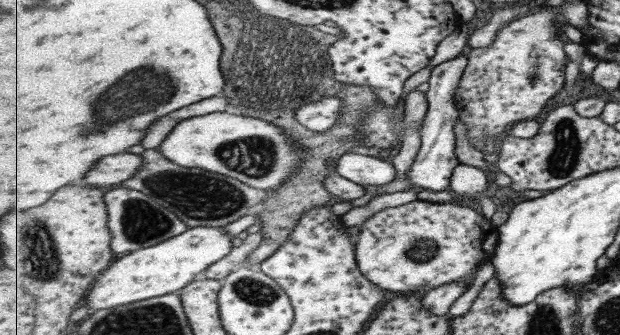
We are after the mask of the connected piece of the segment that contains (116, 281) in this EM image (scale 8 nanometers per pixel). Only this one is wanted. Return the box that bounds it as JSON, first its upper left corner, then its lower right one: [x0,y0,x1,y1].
[83,227,234,311]

